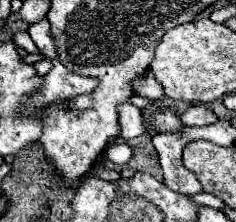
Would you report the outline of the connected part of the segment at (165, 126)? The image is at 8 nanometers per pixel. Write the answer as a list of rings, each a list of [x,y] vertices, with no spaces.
[[[164,111],[164,113],[154,113],[152,127],[158,133],[170,133],[170,131],[178,131],[182,127],[182,121],[174,113]]]

